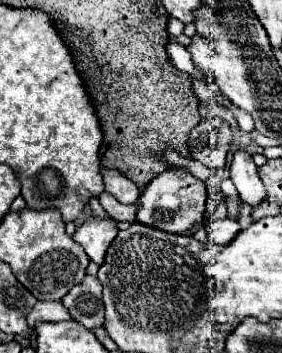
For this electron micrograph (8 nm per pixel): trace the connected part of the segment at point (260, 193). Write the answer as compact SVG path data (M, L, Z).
M236 150L232 156L232 164L230 164L230 178L240 194L242 202L248 202L250 206L260 204L266 198L266 190L264 184L258 176L258 168L252 162L252 156L246 150Z

